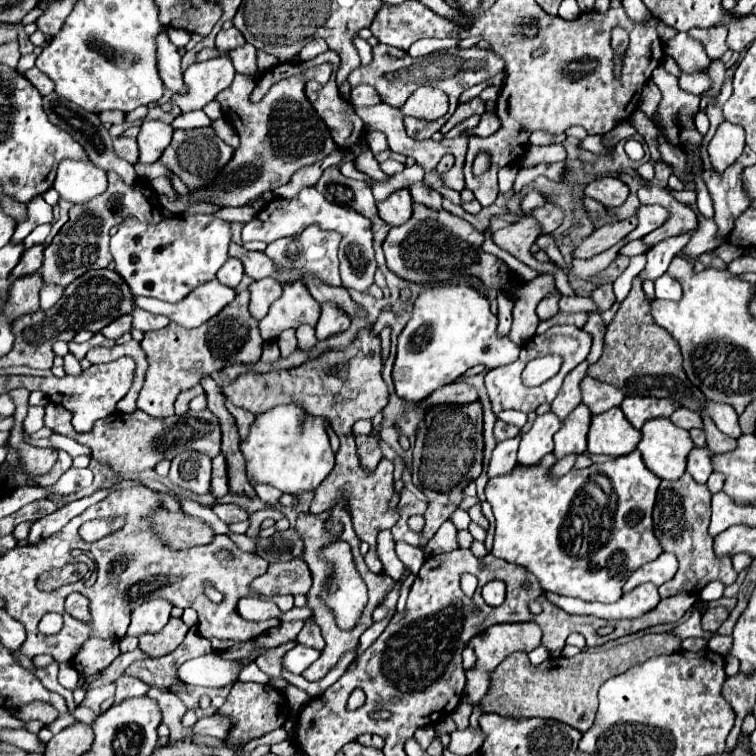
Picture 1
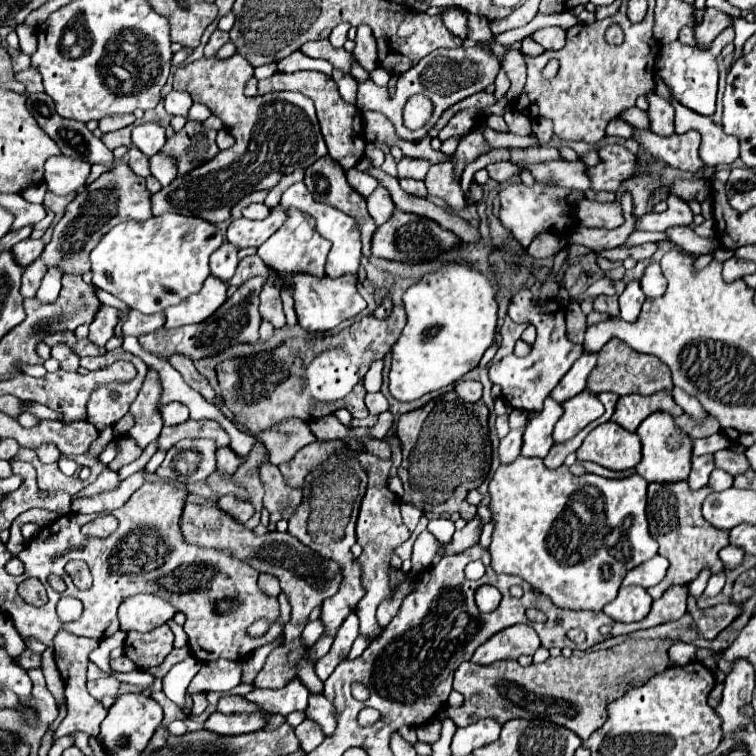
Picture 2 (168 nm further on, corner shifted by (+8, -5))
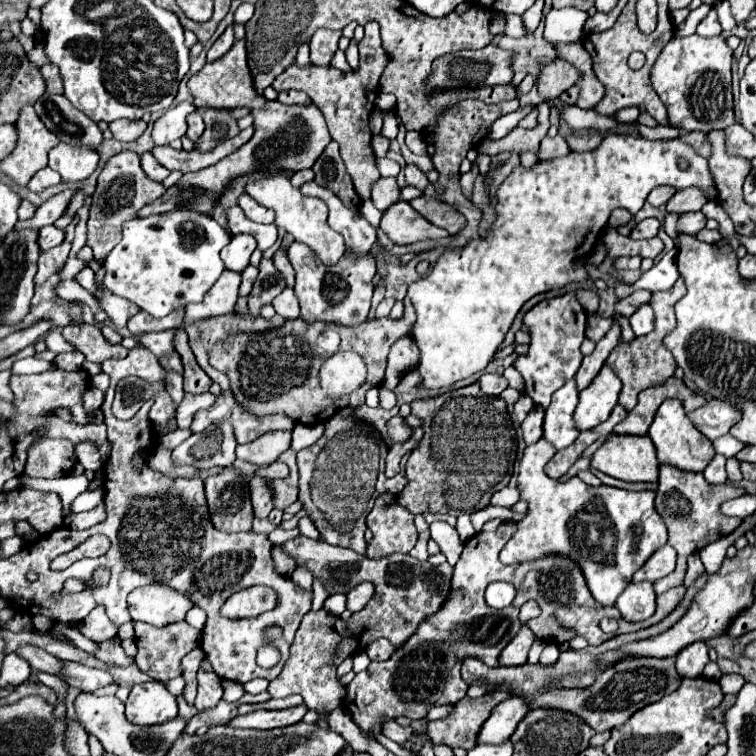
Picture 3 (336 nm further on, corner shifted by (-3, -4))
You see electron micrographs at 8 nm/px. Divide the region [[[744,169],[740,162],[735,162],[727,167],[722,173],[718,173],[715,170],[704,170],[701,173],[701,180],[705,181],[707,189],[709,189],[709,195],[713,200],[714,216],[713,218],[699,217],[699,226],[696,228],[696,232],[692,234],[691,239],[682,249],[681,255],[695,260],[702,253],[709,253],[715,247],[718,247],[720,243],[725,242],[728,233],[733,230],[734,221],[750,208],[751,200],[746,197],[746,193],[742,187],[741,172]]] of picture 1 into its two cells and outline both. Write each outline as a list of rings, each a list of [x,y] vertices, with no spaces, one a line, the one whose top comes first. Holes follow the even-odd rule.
[[[735,162],[722,173],[715,170],[704,170],[701,180],[705,181],[709,195],[713,200],[714,216],[712,219],[718,227],[717,236],[725,239],[733,230],[734,221],[750,208],[751,200],[746,197],[742,187],[741,172],[744,169],[740,162]]]
[[[699,217],[699,226],[691,239],[682,249],[681,255],[695,260],[702,253],[709,253],[725,239],[717,236],[718,227],[714,219]]]

